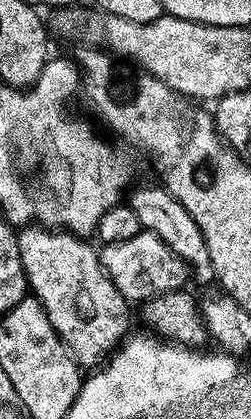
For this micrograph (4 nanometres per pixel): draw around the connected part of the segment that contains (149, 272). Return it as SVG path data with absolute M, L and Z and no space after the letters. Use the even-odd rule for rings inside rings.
M143 229L127 241L104 244L99 254L107 277L130 305L143 305L168 291L182 290L191 279L189 266L153 231Z

